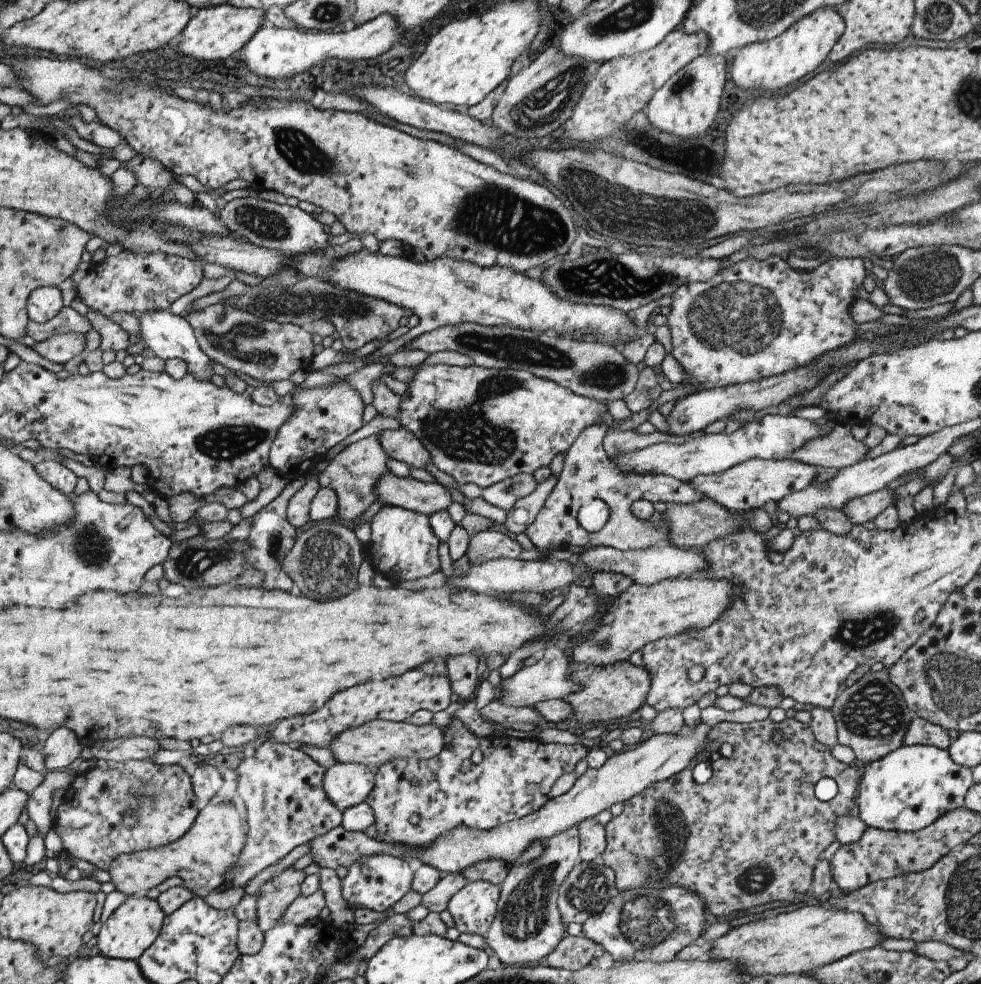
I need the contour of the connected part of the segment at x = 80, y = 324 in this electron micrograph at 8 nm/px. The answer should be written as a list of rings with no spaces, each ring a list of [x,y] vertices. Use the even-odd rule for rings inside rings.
[[[62,307],[60,312],[48,322],[38,324],[29,320],[27,334],[34,338],[35,342],[46,340],[58,333],[80,333],[85,334],[92,328],[91,322],[82,317],[72,307]]]

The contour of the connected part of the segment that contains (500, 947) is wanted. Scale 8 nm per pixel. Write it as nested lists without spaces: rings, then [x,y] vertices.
[[[574,825],[550,837],[545,844],[545,851],[541,857],[526,865],[509,866],[508,874],[500,885],[495,919],[484,936],[489,950],[496,952],[496,956],[501,960],[503,966],[534,966],[535,964],[541,964],[544,958],[558,946],[558,943],[567,934],[567,927],[562,922],[560,911],[557,907],[558,889],[570,874],[574,865],[580,861],[580,845],[579,826]]]

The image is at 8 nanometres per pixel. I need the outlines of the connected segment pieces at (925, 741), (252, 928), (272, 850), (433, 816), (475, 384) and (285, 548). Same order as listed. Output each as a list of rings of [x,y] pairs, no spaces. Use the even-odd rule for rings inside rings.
[[[915,716],[903,738],[904,745],[934,745],[939,749],[948,749],[952,739],[948,731],[925,718]]]
[[[254,895],[242,896],[235,908],[232,908],[238,919],[236,946],[241,955],[255,955],[260,951],[265,933],[257,921],[257,898]]]
[[[273,738],[256,744],[253,756],[244,757],[235,769],[237,777],[237,794],[244,800],[247,808],[245,845],[238,857],[237,863],[225,874],[226,884],[221,890],[245,887],[249,880],[260,874],[270,864],[276,864],[288,852],[300,844],[308,844],[315,838],[325,835],[343,821],[343,811],[326,796],[322,779],[326,769],[316,763],[309,755],[300,749],[292,749],[286,743],[276,742]]]
[[[454,716],[440,730],[444,744],[438,756],[422,760],[397,758],[373,767],[374,788],[364,801],[373,810],[379,841],[428,850],[437,837],[458,826],[489,831],[499,824],[521,819],[541,809],[550,800],[549,792],[556,780],[563,774],[574,772],[576,764],[589,753],[582,743],[545,743],[538,739],[513,739],[495,734],[479,737]],[[476,750],[482,752],[482,762],[472,762]]]
[[[432,364],[418,368],[418,370],[415,371],[414,376],[412,376],[412,379],[405,383],[407,384],[408,392],[400,396],[401,401],[396,419],[400,422],[402,427],[413,432],[414,436],[418,437],[418,440],[420,440],[420,442],[426,447],[426,450],[430,453],[431,462],[442,470],[442,472],[446,472],[446,474],[450,474],[450,476],[454,477],[454,480],[460,484],[474,482],[474,484],[477,484],[478,486],[487,487],[520,473],[532,475],[536,469],[549,465],[556,454],[560,453],[566,456],[574,439],[576,439],[582,432],[582,429],[598,423],[603,423],[602,415],[608,411],[603,402],[582,395],[577,395],[569,388],[556,384],[556,382],[551,381],[550,379],[543,379],[542,377],[534,376],[531,372],[511,368],[489,369],[488,367],[481,367],[476,364],[467,367]]]
[[[305,477],[290,481],[284,492],[278,495],[270,504],[267,504],[253,518],[253,524],[249,536],[246,538],[249,551],[245,554],[245,559],[249,566],[258,570],[262,570],[265,576],[264,588],[276,588],[276,590],[290,590],[295,582],[286,575],[281,569],[280,564],[284,557],[290,552],[296,540],[296,529],[288,522],[287,506],[289,500],[305,485]]]

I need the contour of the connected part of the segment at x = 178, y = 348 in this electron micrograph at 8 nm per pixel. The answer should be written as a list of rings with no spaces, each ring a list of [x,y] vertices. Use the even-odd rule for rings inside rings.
[[[150,311],[138,317],[141,324],[141,335],[149,348],[149,353],[164,359],[180,359],[187,364],[189,373],[199,381],[211,381],[211,358],[200,348],[192,325],[182,316],[173,315],[168,311]]]

